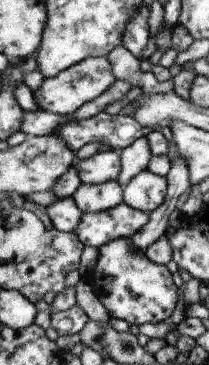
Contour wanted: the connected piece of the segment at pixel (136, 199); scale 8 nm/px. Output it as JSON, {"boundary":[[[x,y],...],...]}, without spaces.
{"boundary":[[[147,169],[136,174],[122,187],[122,202],[131,208],[150,213],[166,195],[166,180]]]}

